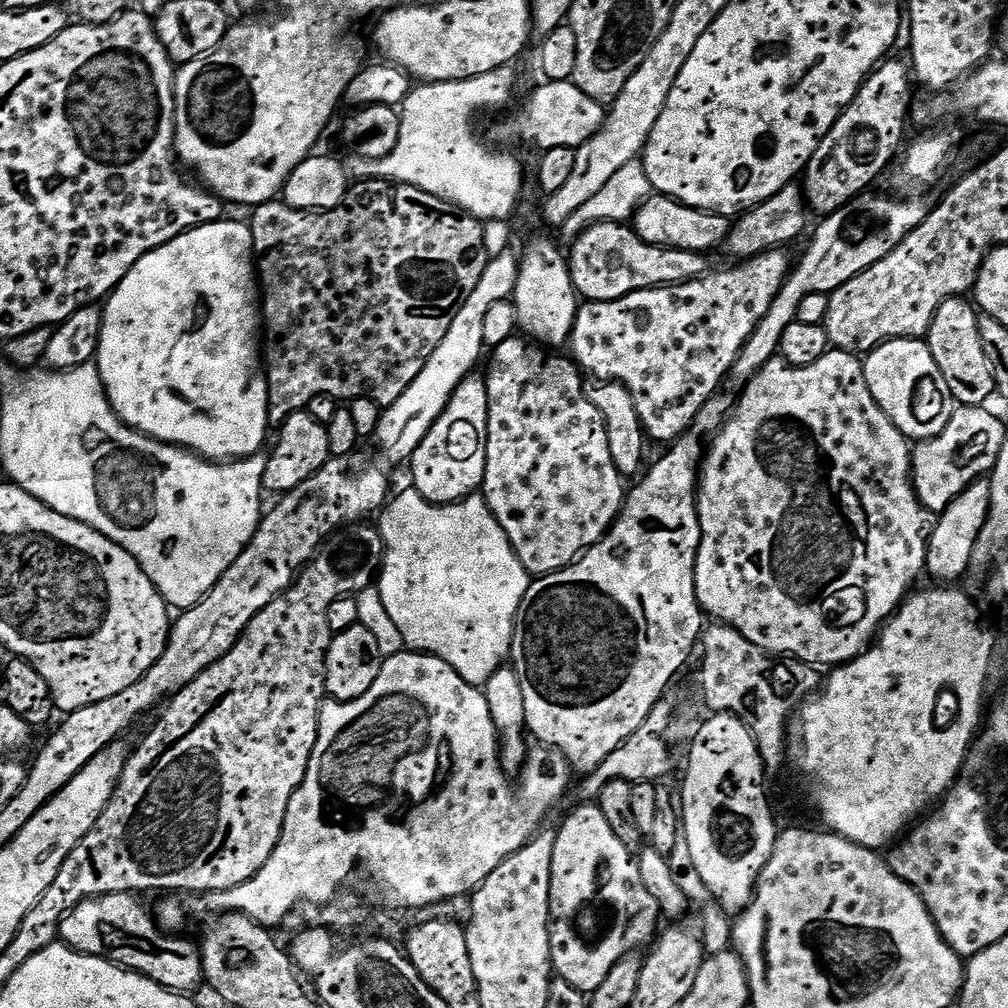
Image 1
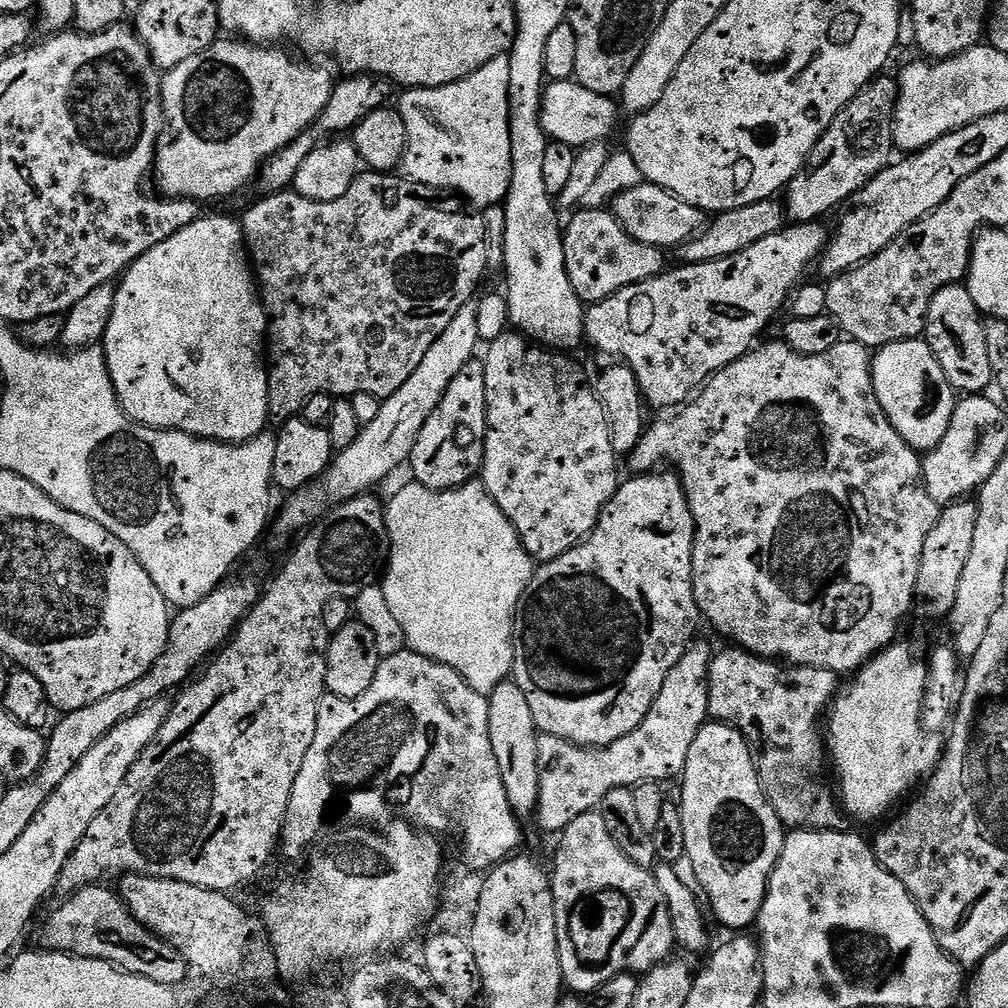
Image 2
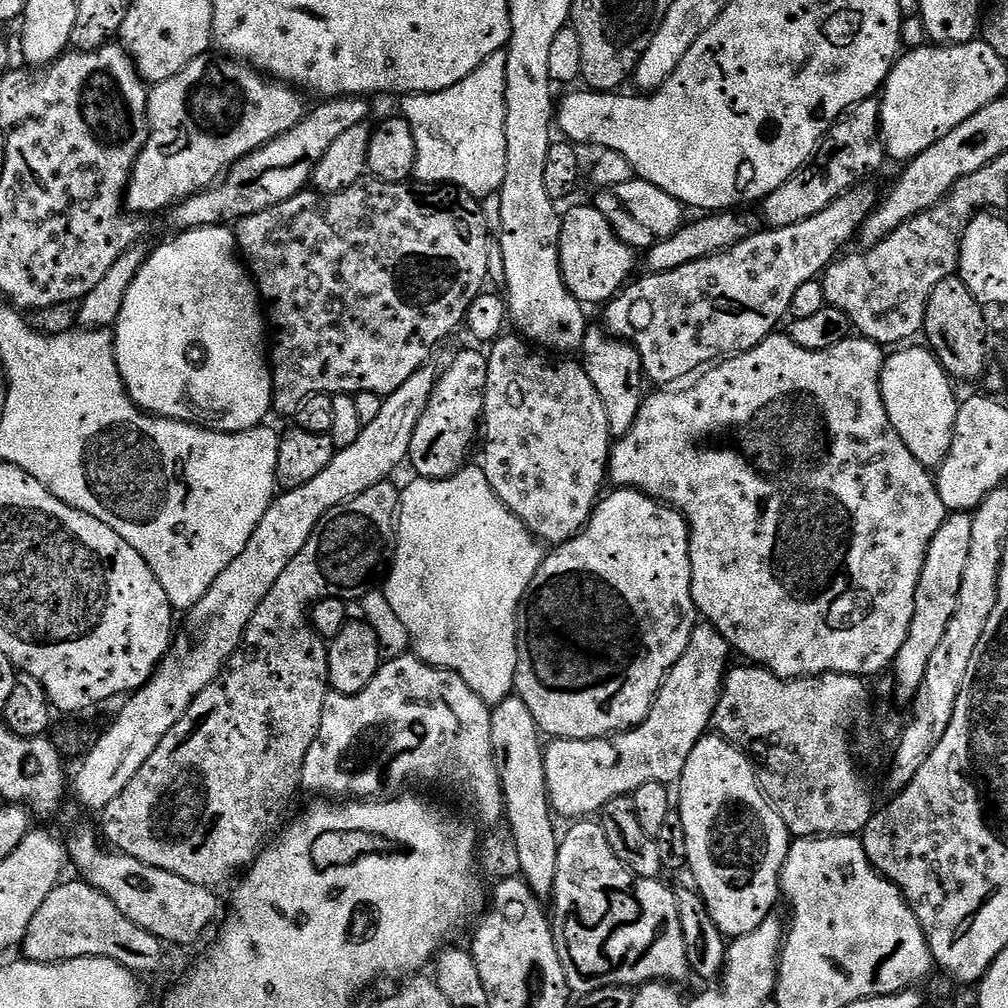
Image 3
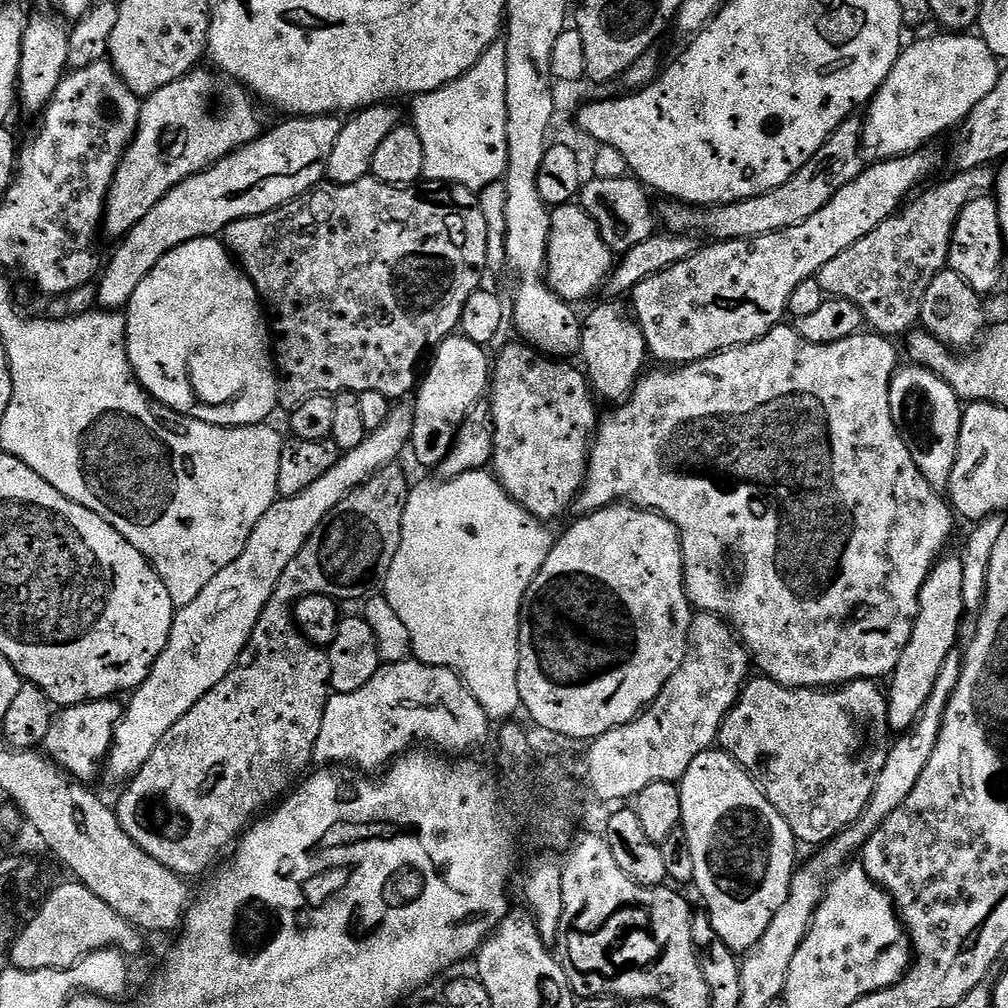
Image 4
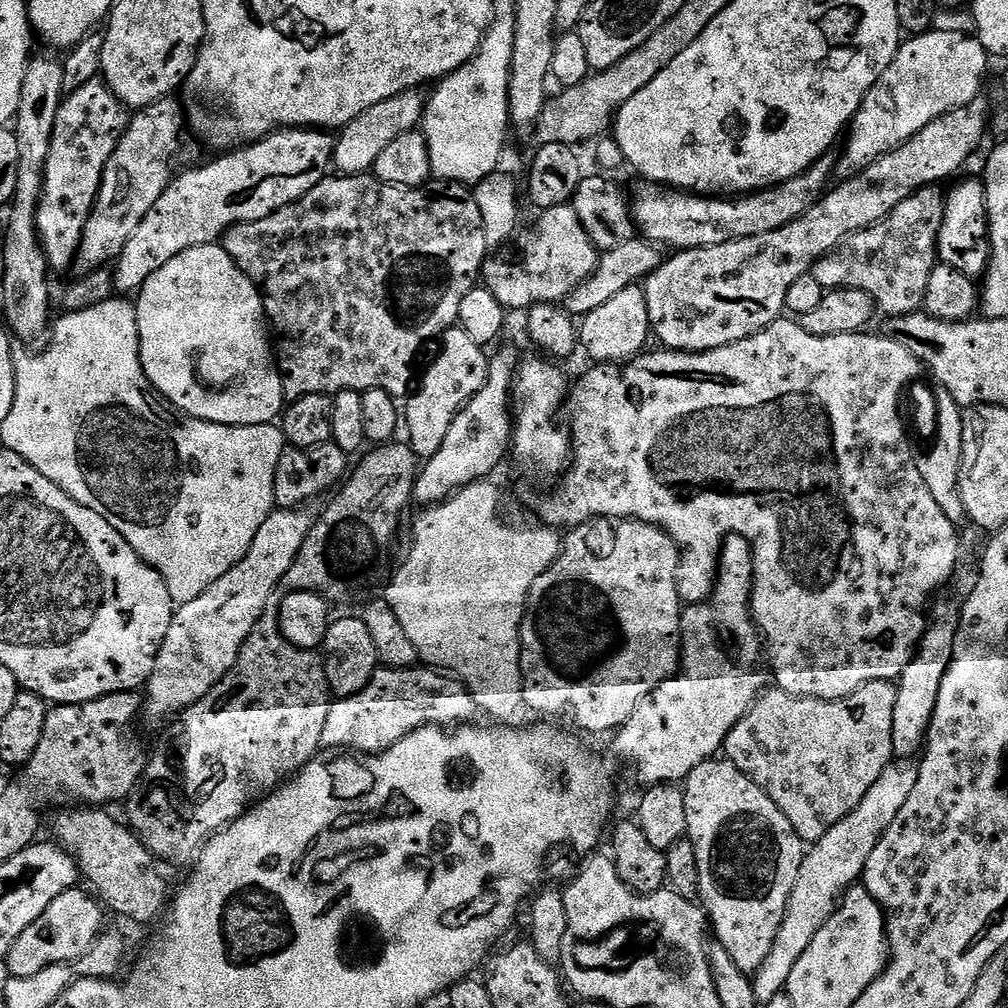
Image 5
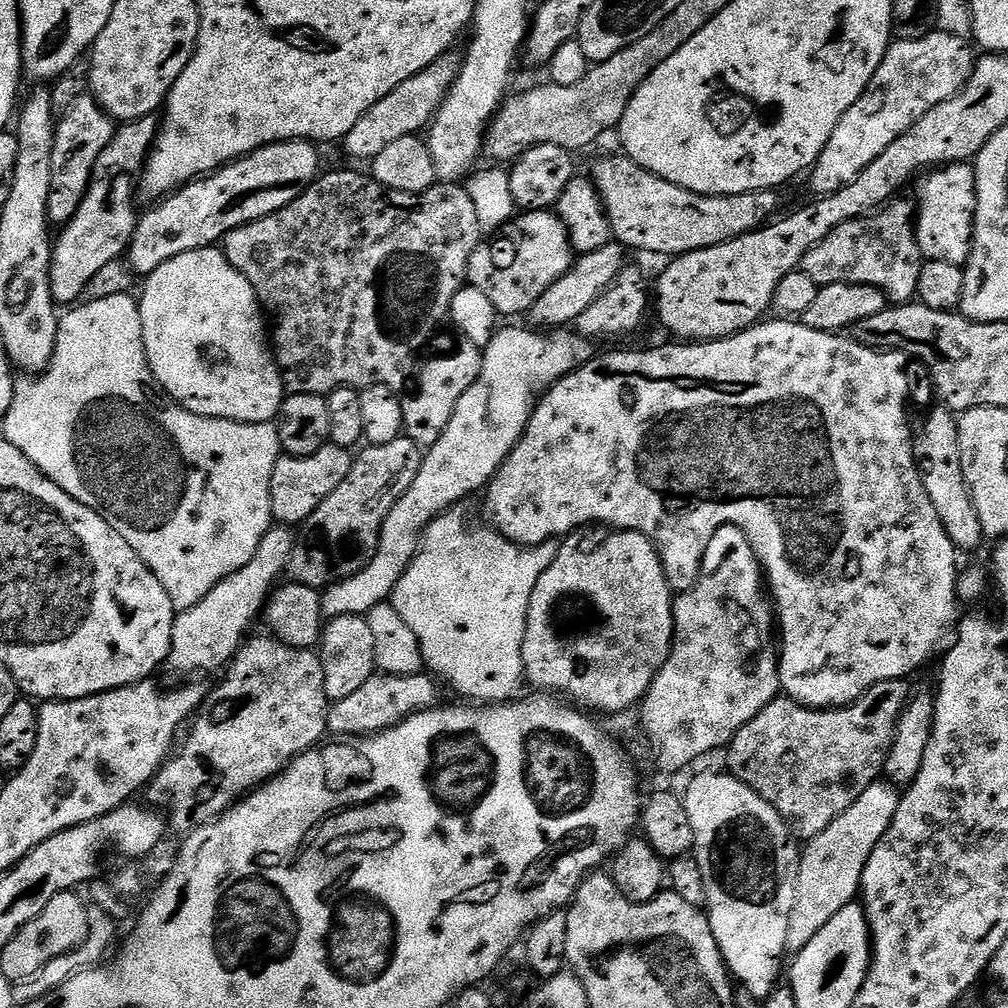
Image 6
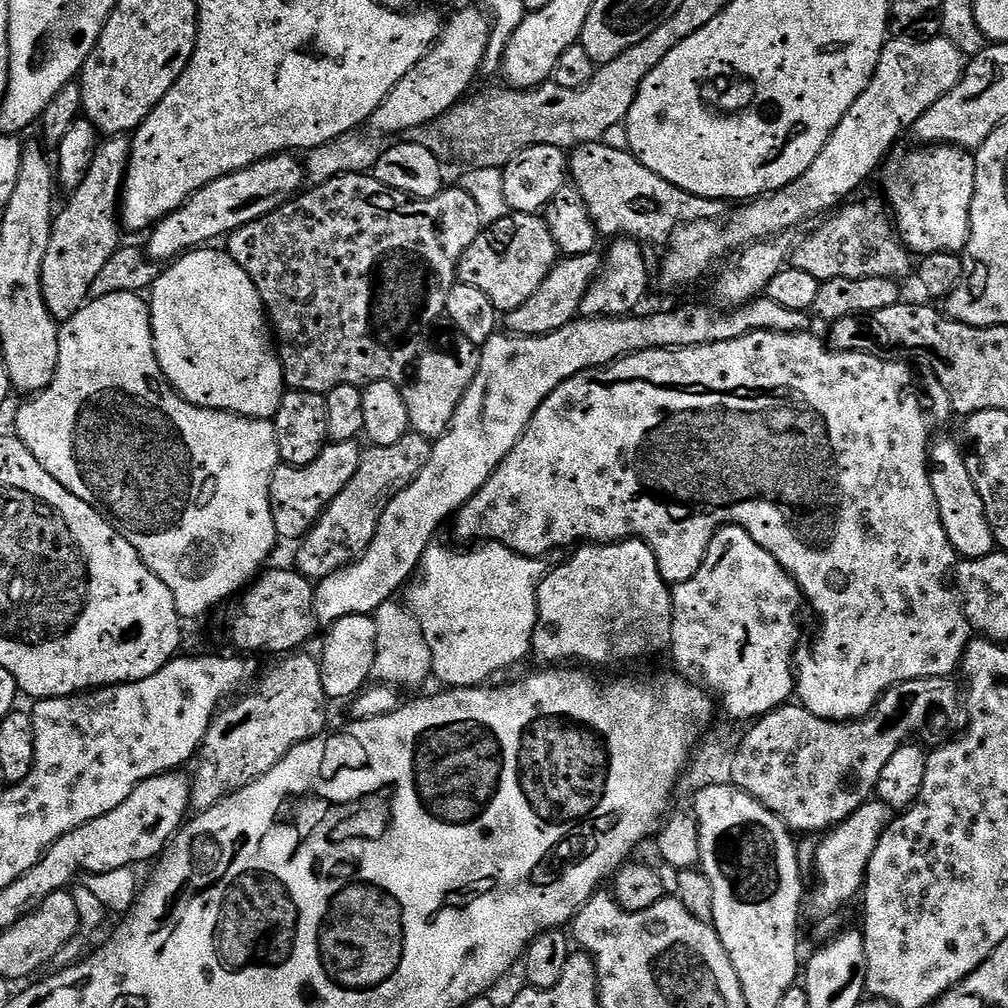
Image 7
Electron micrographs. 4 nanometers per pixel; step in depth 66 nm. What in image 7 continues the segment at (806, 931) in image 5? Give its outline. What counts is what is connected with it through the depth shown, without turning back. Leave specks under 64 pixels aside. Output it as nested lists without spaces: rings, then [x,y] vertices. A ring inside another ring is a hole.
[[[873,798],[867,804],[862,805],[850,818],[837,824],[823,837],[824,841],[816,844],[816,858],[814,869],[816,868],[816,885],[811,885],[806,896],[806,904],[812,907],[812,912],[816,918],[831,917],[838,908],[848,903],[856,896],[861,895],[864,882],[870,866],[870,858],[874,854],[874,846],[882,838],[884,831],[888,829],[890,823],[890,809],[888,805],[881,804],[879,800]]]

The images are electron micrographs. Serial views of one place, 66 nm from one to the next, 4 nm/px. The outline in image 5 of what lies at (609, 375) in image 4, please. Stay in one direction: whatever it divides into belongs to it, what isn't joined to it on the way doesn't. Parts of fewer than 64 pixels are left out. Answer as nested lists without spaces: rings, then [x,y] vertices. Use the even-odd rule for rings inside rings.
[[[628,288],[614,294],[608,302],[597,310],[585,313],[578,324],[577,341],[579,347],[598,364],[624,364],[641,355],[650,340],[649,311],[643,289]]]

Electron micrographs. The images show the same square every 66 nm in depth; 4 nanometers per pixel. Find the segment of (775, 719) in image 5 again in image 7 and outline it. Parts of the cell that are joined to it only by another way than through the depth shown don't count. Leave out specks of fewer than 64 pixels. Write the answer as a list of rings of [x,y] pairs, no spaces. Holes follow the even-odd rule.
[[[929,678],[926,680],[903,680],[880,695],[880,700],[872,711],[862,720],[823,720],[799,703],[789,702],[783,708],[775,708],[759,717],[749,727],[744,740],[734,754],[732,783],[742,789],[750,798],[762,802],[793,834],[827,833],[841,824],[854,810],[873,799],[878,782],[878,774],[900,745],[916,738],[919,732],[929,728],[934,735],[940,736],[947,726],[944,716],[958,712],[958,692],[948,678]]]

